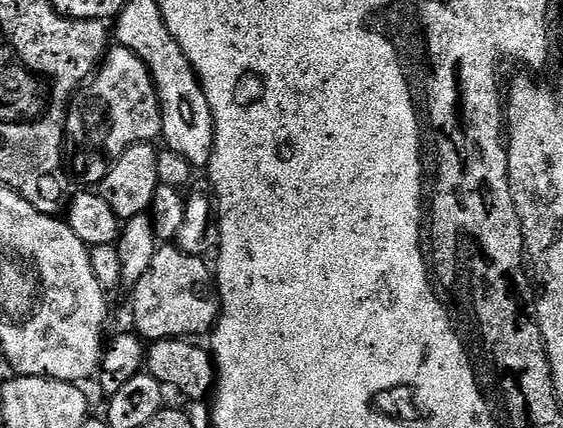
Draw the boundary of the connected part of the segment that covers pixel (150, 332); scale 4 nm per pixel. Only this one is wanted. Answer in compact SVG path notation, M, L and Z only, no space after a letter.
M161 246L158 247L155 258L151 258L151 266L147 266L147 274L143 274L143 278L139 278L139 282L132 285L131 292L133 292L133 324L138 336L146 342L155 340L176 340L178 338L201 338L201 336L210 331L217 323L217 317L221 314L221 301L217 299L217 281L215 279L215 272L212 267L205 265L206 261L199 256L188 256L182 248L176 246Z

